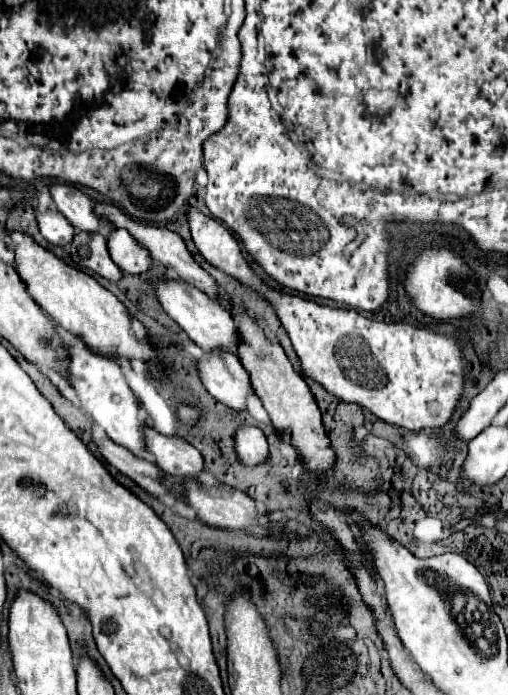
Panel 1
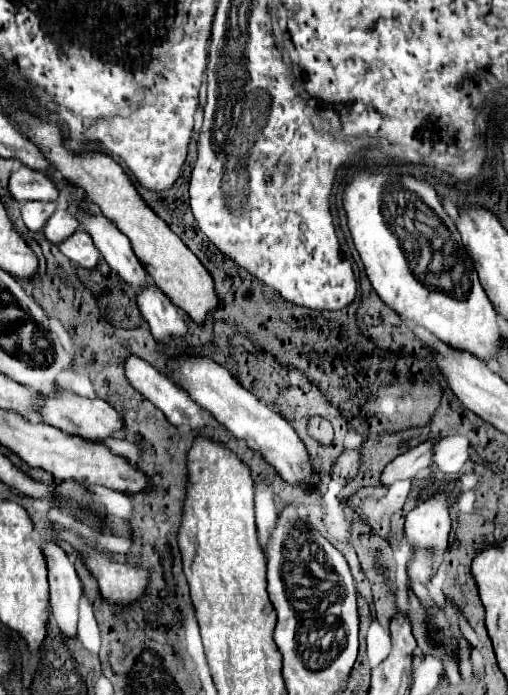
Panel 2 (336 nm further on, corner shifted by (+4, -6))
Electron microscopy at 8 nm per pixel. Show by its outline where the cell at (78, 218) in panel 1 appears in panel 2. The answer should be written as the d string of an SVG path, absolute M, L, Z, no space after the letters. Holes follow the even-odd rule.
M21 164L17 170L11 172L7 188L17 202L27 202L27 200L53 202L59 196L57 186L51 180L51 176L47 176L47 172L33 170L25 164Z

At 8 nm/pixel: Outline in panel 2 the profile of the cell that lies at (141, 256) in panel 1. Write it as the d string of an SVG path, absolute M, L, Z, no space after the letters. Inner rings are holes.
M77 230L73 232L73 236L65 238L65 242L59 244L59 250L77 266L81 268L95 268L101 254L97 252L97 248L93 246L91 238L85 236L85 232Z

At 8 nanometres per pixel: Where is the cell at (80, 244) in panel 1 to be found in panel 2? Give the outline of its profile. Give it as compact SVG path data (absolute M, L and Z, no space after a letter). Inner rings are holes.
M57 210L53 212L53 216L47 220L43 234L49 242L59 244L63 242L67 236L71 236L77 230L77 220L75 216L71 216L69 210Z

